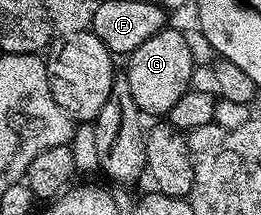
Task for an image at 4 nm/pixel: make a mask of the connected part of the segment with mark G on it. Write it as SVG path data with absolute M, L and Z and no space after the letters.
M172 25L154 33L150 41L142 41L142 45L138 45L138 49L134 49L132 54L127 56L126 63L128 63L126 74L130 85L130 97L145 116L167 116L168 111L174 109L178 97L182 97L193 86L194 66L184 31L180 29L175 31Z

